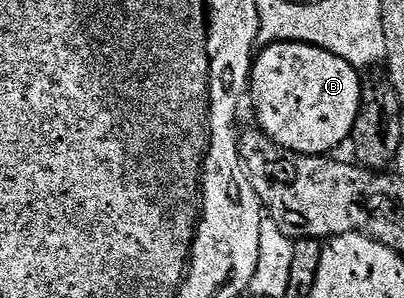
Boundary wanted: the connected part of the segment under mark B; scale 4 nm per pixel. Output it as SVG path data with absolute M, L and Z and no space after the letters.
M278 42L262 47L251 68L250 93L255 93L255 118L258 129L267 134L281 149L292 154L330 155L342 142L346 143L355 127L359 101L364 83L359 82L360 71L348 64L341 54L330 54L307 42Z

